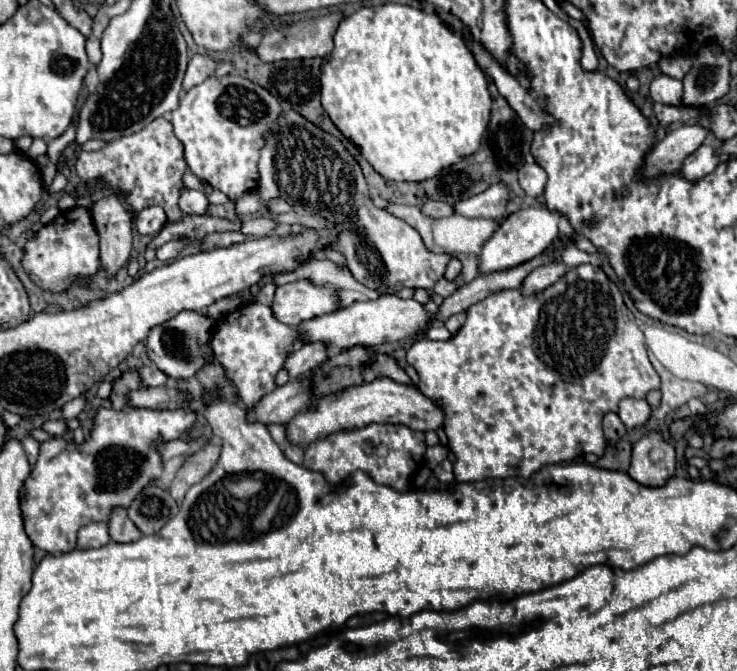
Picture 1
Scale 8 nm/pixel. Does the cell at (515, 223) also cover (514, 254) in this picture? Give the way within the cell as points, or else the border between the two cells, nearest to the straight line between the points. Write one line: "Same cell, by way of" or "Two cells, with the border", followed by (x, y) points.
Same cell, by way of (511, 239)

